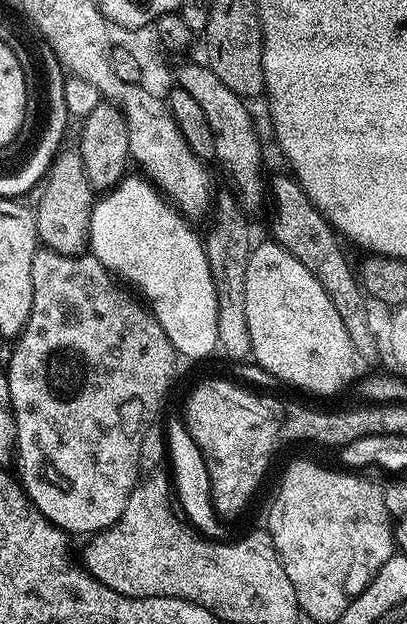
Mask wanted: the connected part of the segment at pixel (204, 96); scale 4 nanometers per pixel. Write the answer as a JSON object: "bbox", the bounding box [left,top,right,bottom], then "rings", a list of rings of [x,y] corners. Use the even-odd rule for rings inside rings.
{"bbox":[175,63,261,197],"rings":[[[208,63],[181,64],[175,68],[176,87],[187,90],[191,98],[203,110],[211,125],[211,134],[215,138],[215,160],[221,163],[233,175],[232,187],[242,197],[253,196],[261,184],[261,140],[257,137],[257,128],[253,125],[253,116],[244,99],[227,90],[219,77],[211,71]]]}

